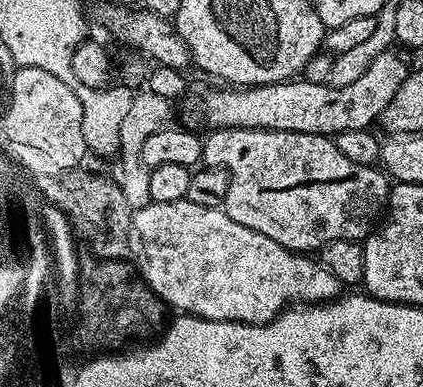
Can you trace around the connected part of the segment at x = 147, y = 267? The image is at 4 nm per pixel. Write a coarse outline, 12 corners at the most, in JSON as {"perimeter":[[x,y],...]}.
{"perimeter":[[144,202],[134,266],[168,308],[266,325],[340,294],[218,207]]}

